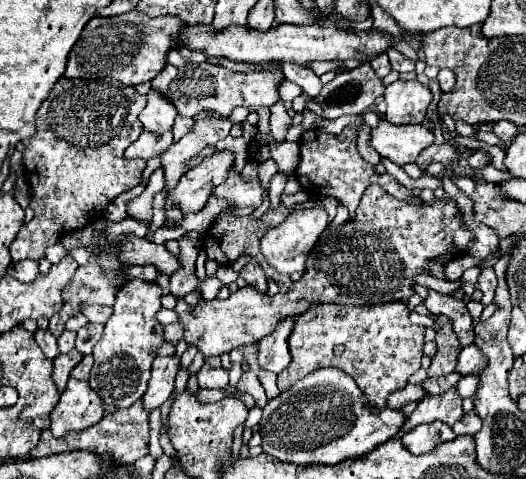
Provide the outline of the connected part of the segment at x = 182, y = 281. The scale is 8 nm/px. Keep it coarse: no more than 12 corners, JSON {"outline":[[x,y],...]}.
{"outline":[[183,234],[179,268],[171,274],[169,294],[185,298],[197,288],[195,260],[199,250]]}

